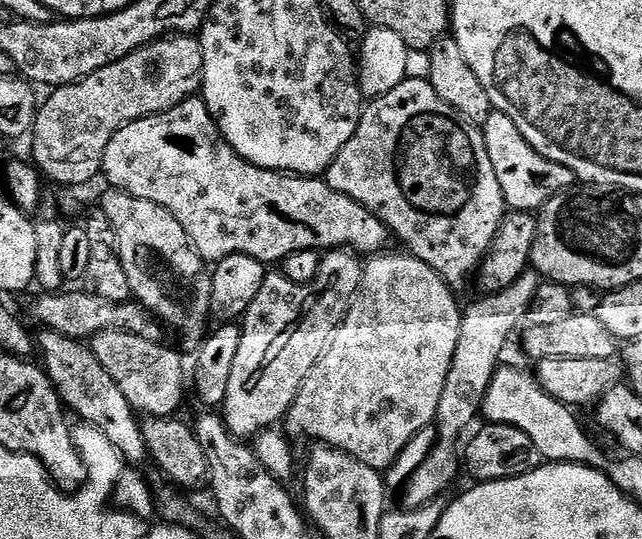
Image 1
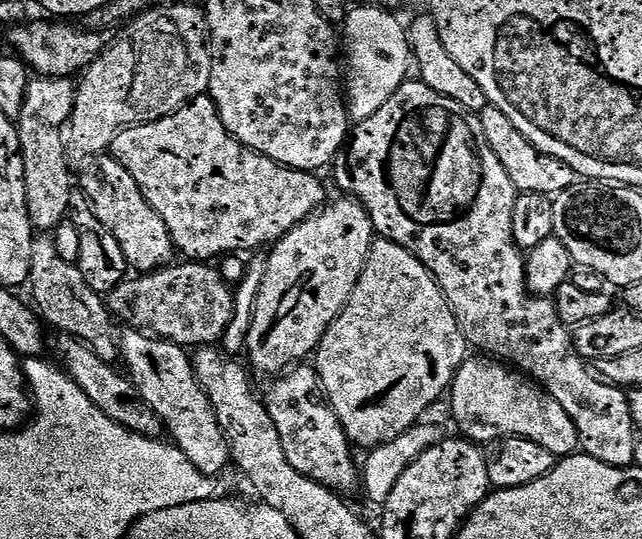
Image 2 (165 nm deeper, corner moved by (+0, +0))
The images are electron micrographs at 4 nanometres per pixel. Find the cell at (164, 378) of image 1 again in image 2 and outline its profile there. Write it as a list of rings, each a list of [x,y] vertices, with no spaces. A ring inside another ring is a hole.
[[[40,234],[32,241],[28,284],[32,288],[31,303],[45,325],[53,324],[57,333],[81,340],[86,347],[96,351],[98,358],[109,362],[121,359],[122,332],[108,310],[105,297],[86,286],[86,278],[82,278],[82,270],[77,264],[66,262],[66,258],[58,254],[56,241],[51,235]]]

